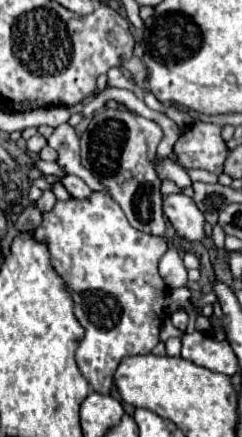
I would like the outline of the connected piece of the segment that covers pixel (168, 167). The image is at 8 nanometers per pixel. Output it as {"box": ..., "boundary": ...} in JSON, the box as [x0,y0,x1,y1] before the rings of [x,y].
{"box":[157,159,192,187],"boundary":[[[163,159],[161,163],[157,161],[157,173],[159,173],[159,177],[161,177],[161,179],[169,178],[174,181],[175,184],[179,185],[179,187],[192,185],[192,180],[189,175],[185,173],[185,169],[183,169],[183,167],[179,167],[177,163],[169,161],[169,159]]]}

